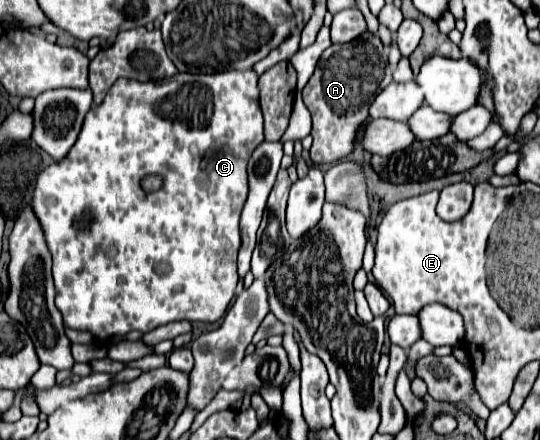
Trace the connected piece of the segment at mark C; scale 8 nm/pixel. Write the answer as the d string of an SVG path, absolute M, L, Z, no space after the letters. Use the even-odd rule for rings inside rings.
M253 68L249 70L229 70L217 74L177 74L159 82L135 82L129 78L119 78L109 90L101 106L89 110L83 122L83 130L73 150L59 162L47 166L39 176L31 200L33 214L45 230L45 240L53 256L53 280L55 280L55 304L63 314L63 320L69 328L89 330L99 342L109 342L113 336L123 336L131 330L151 332L157 326L169 324L171 320L201 320L217 322L229 308L235 286L239 280L237 274L237 252L239 252L239 214L245 204L249 186L247 186L247 160L251 152L263 142L263 116L259 103L259 76ZM147 174L163 174L165 186L159 192L145 194L141 180Z

